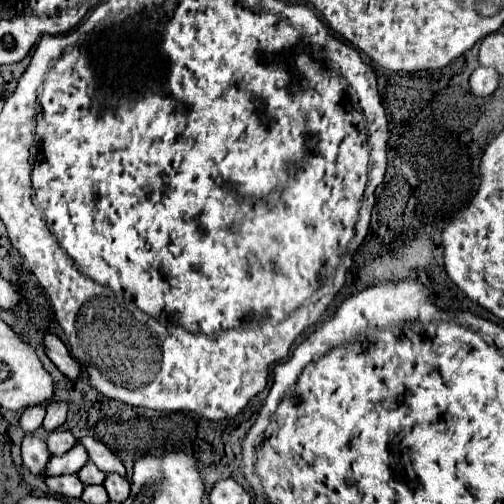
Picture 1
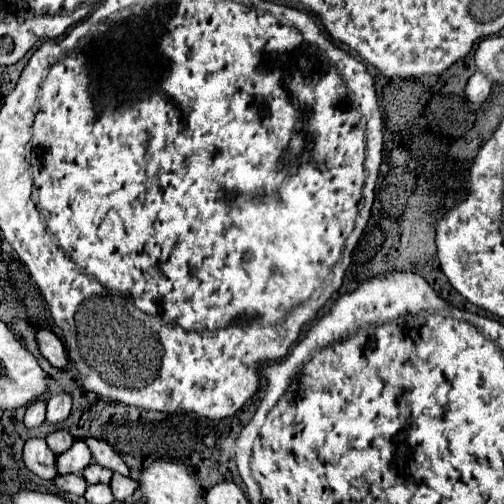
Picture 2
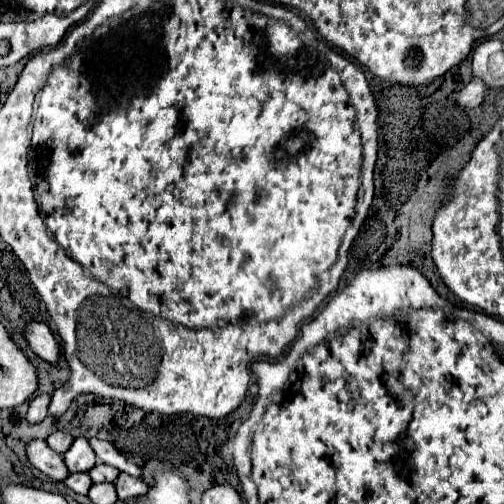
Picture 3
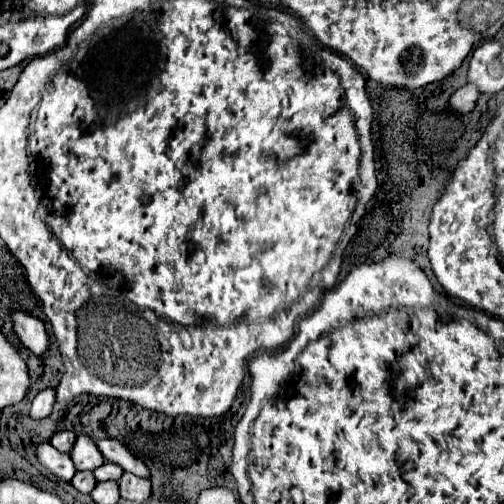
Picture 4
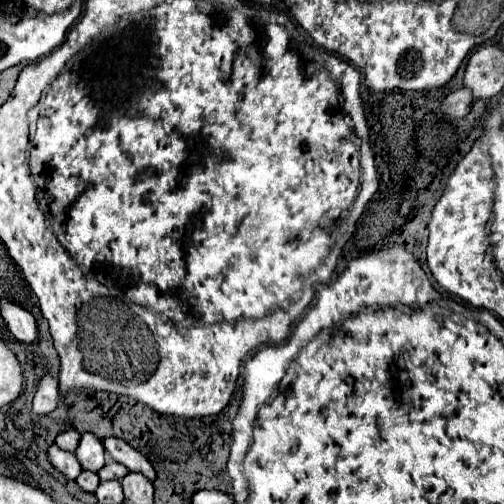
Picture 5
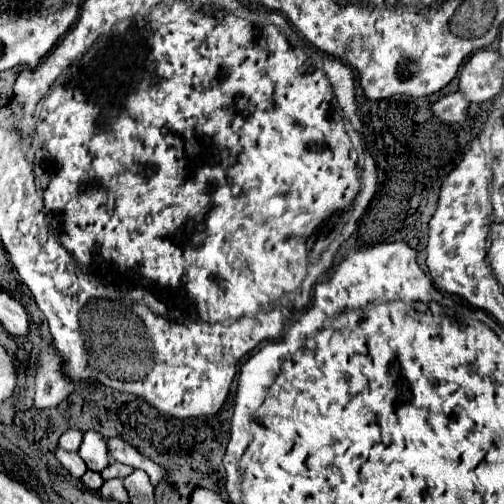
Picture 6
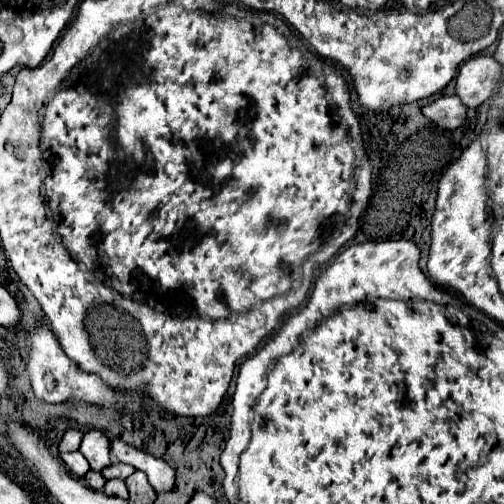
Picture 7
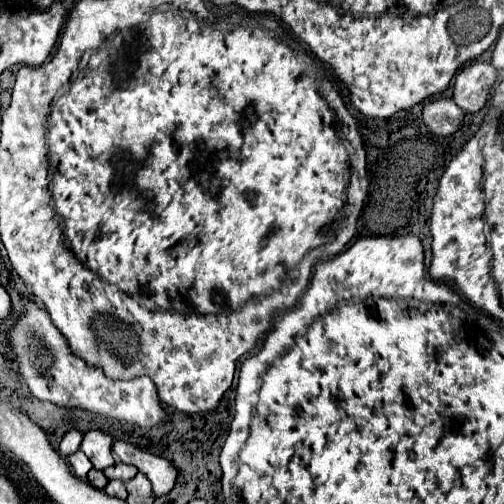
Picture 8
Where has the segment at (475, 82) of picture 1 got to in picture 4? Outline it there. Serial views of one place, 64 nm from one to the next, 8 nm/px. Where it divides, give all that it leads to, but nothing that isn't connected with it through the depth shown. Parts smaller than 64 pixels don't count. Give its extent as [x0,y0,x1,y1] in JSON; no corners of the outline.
[450,84,480,114]

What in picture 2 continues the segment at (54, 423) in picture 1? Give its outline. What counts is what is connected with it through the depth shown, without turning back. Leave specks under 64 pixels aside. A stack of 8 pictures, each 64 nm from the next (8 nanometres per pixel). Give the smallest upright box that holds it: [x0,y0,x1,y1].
[46,394,72,424]

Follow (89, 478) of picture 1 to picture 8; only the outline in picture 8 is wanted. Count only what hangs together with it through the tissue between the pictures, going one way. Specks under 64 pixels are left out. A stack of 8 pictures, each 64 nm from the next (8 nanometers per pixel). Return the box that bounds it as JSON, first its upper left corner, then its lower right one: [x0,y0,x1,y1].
[104,464,138,482]

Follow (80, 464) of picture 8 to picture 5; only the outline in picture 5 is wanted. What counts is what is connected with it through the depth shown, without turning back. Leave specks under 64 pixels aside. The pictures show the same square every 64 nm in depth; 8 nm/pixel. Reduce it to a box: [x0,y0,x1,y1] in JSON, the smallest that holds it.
[48,444,82,480]

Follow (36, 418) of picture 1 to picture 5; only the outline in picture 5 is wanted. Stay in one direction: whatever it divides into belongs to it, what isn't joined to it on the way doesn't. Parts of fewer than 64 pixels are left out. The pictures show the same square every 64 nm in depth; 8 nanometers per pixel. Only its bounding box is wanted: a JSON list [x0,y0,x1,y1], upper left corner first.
[32,376,60,416]

